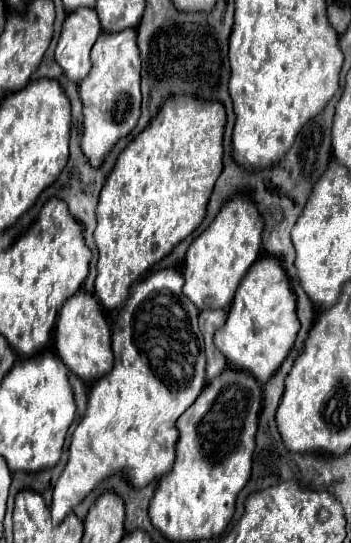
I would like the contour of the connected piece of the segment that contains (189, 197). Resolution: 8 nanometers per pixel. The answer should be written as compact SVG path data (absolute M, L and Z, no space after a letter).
M169 99L163 103L161 111L149 123L149 127L137 135L119 155L117 165L107 177L107 183L99 195L95 229L95 243L99 249L95 297L107 311L121 307L129 297L129 287L133 281L137 281L149 267L169 255L171 249L189 233L193 233L203 221L213 185L223 171L221 155L225 121L227 117L221 103L203 103L199 99Z

